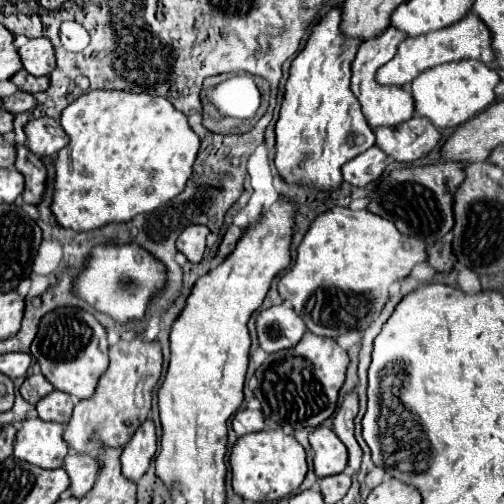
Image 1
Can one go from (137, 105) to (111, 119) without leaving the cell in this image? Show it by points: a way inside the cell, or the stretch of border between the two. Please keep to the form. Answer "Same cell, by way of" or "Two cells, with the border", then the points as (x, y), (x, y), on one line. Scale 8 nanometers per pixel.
Same cell, by way of (124, 112)

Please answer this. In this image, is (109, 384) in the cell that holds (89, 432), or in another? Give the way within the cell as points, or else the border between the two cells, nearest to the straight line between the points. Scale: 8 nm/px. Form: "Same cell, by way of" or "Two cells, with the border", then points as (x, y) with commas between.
Same cell, by way of (97, 408)

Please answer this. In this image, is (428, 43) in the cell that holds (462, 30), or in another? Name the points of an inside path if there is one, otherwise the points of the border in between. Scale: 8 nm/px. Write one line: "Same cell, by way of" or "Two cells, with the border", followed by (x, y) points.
Same cell, by way of (445, 36)

